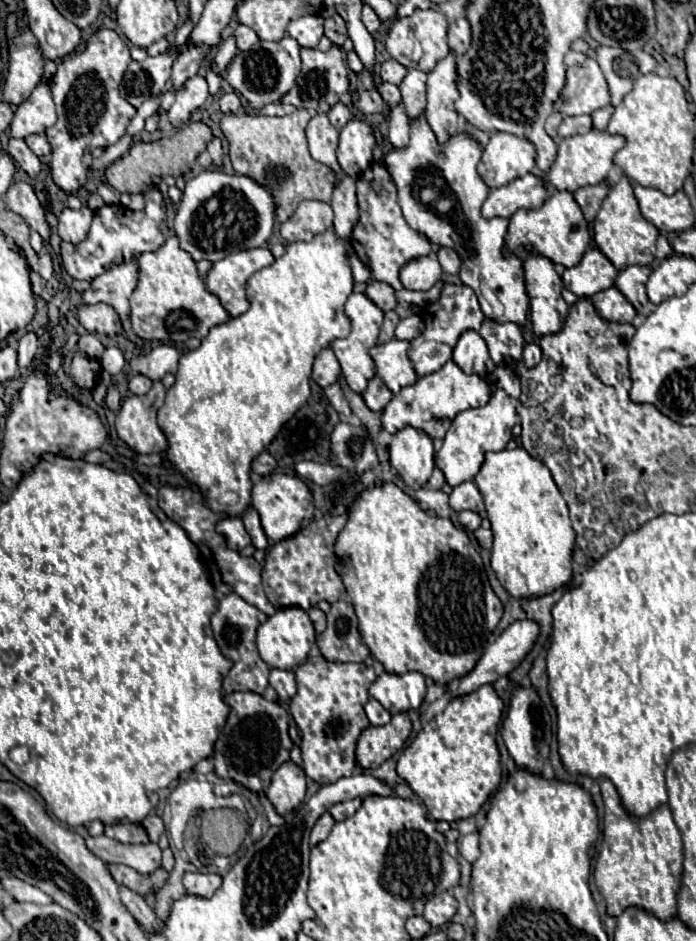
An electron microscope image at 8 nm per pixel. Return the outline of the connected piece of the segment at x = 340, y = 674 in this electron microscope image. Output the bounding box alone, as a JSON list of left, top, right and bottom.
[290,651,376,785]

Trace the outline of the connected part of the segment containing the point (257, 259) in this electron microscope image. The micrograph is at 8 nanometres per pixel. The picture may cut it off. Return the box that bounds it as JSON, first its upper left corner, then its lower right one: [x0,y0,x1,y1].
[206,247,274,317]

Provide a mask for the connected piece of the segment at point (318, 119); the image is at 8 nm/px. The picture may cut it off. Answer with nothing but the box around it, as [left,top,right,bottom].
[306,113,340,173]

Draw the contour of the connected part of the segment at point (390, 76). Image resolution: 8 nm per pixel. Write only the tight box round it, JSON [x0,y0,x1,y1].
[380,59,408,85]

